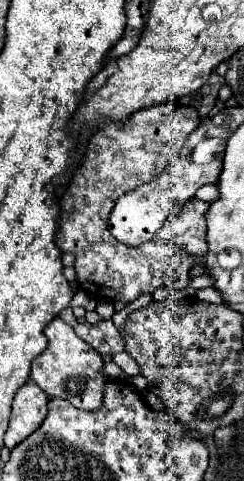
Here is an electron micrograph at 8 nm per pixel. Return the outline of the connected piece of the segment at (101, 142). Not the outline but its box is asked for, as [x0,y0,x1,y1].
[55,102,209,304]

